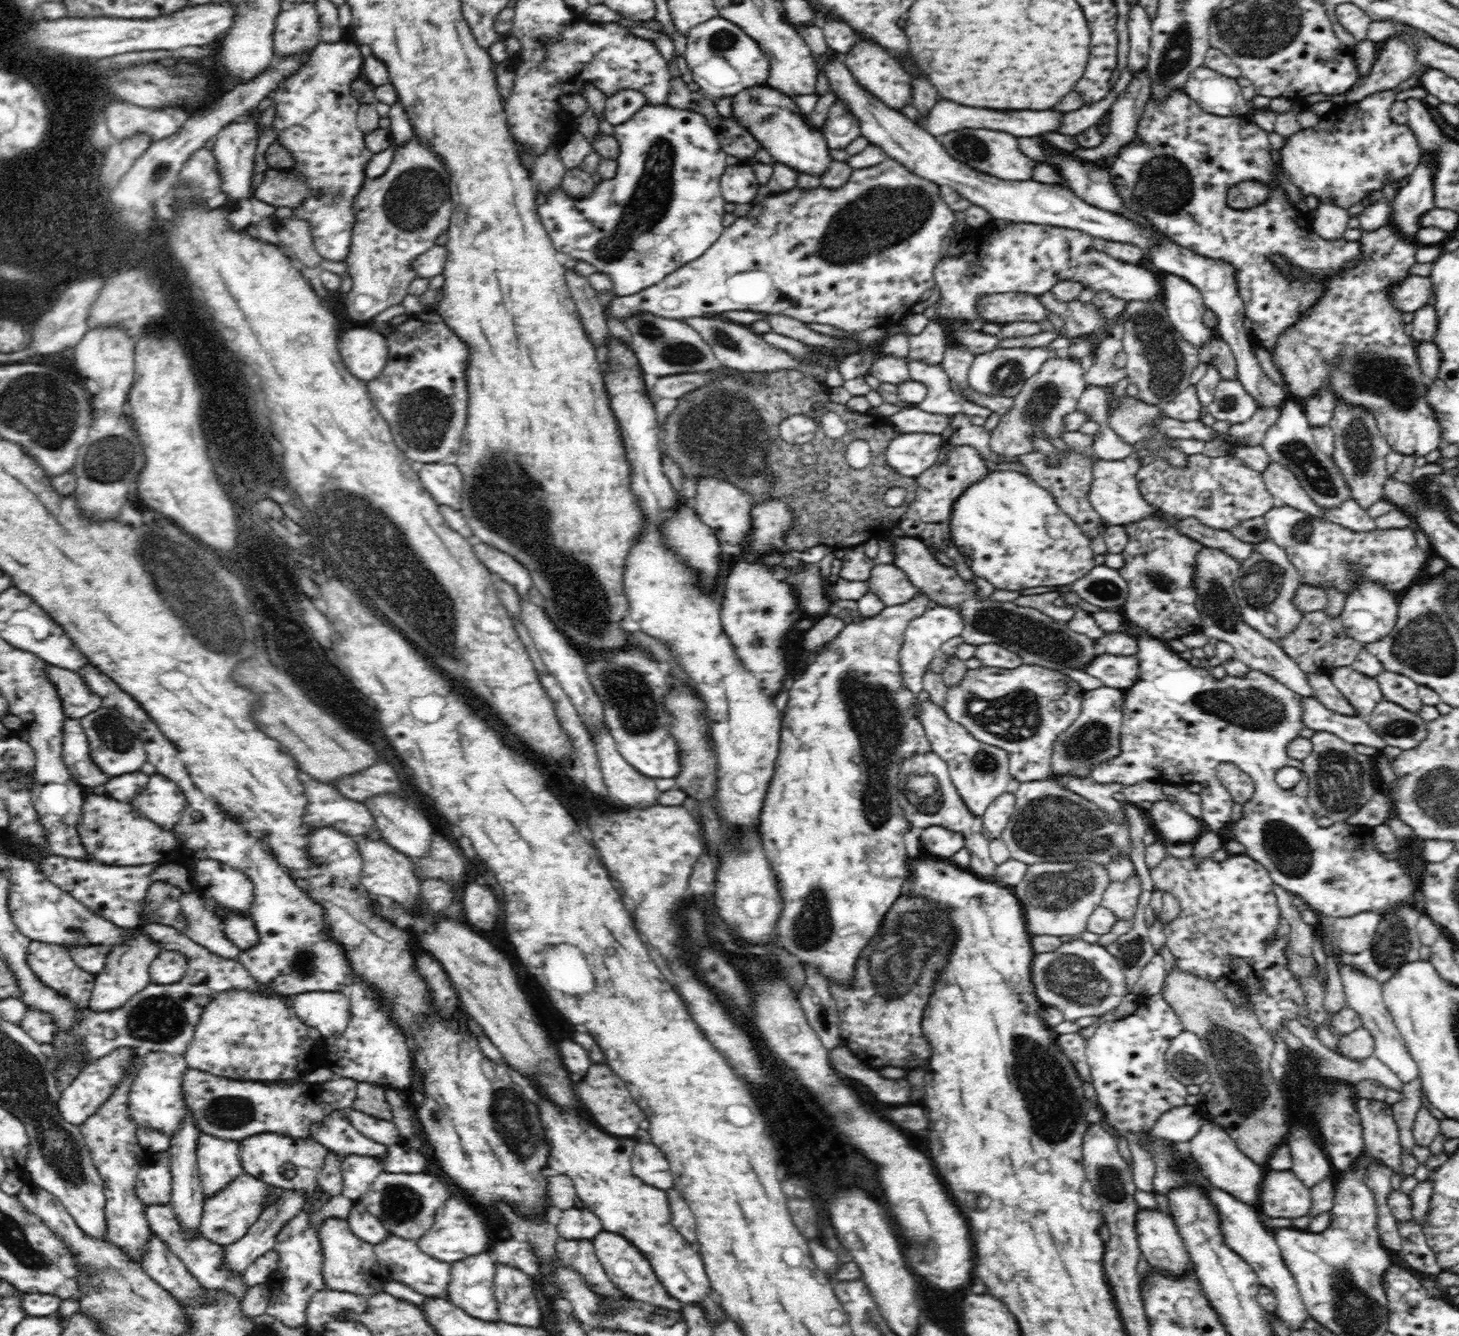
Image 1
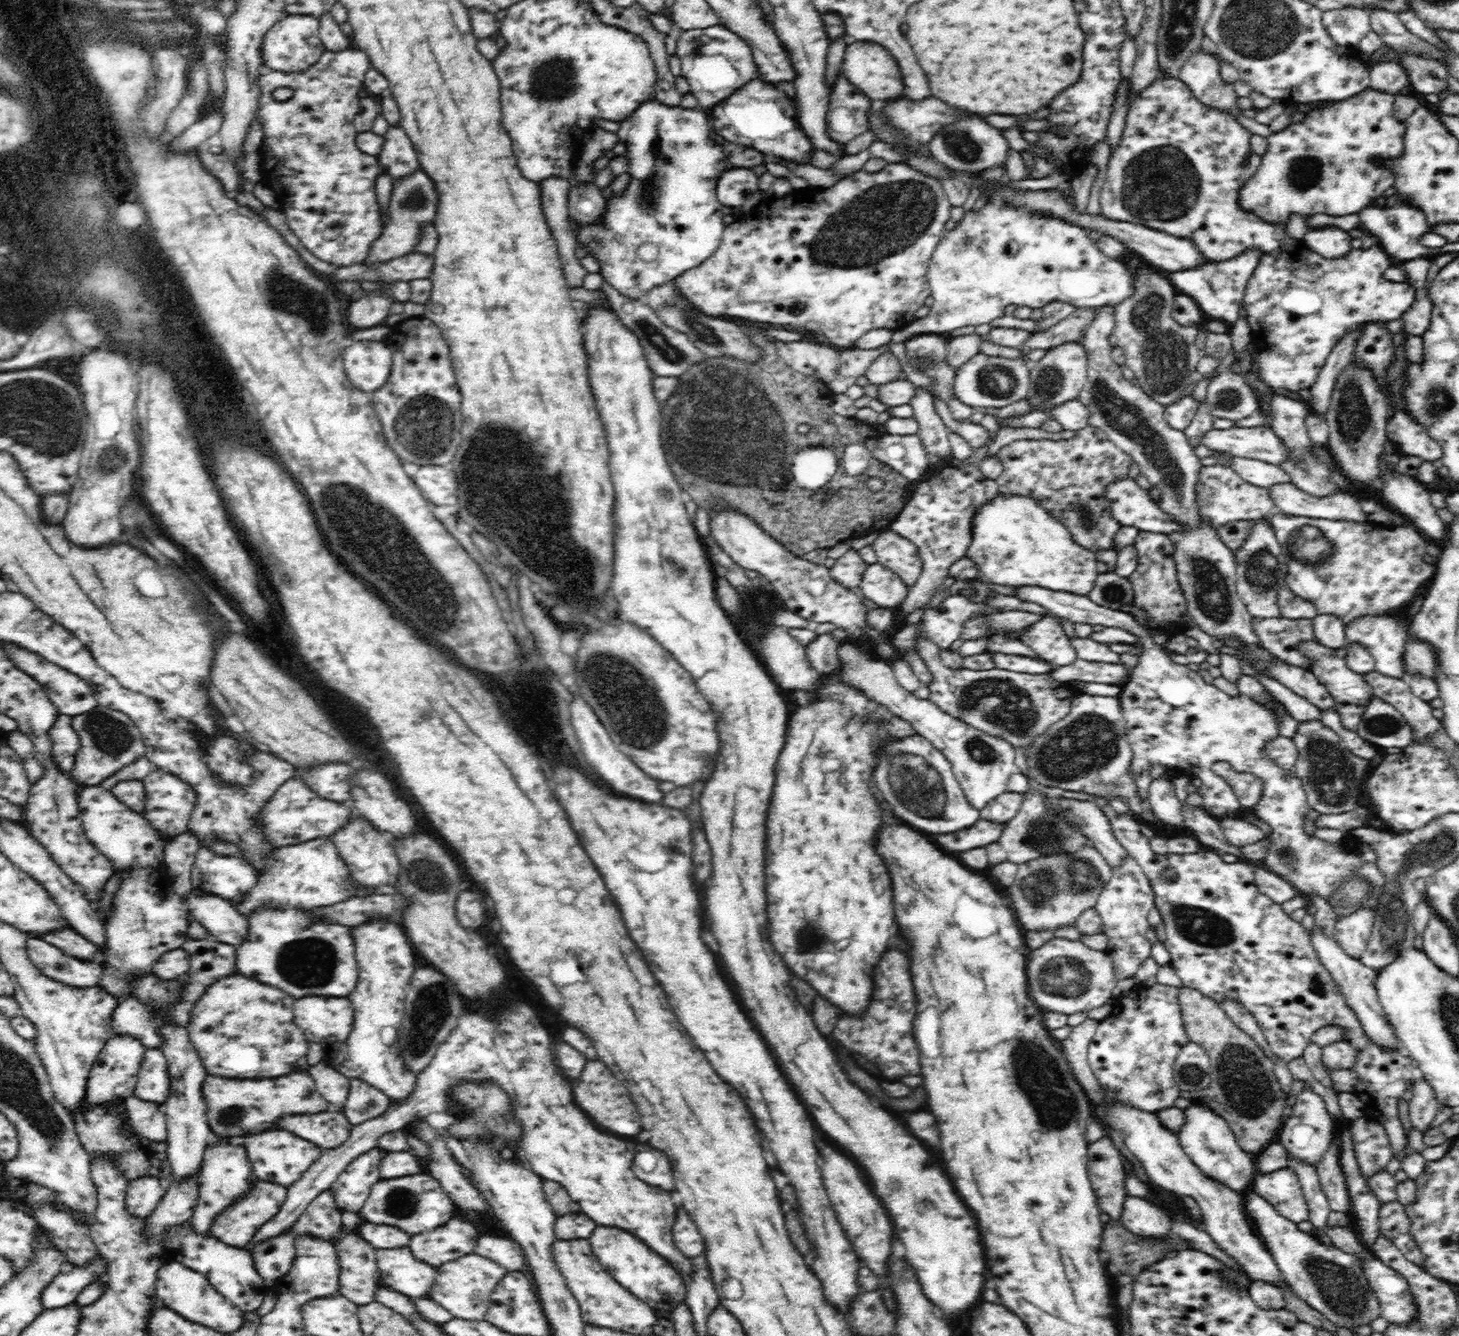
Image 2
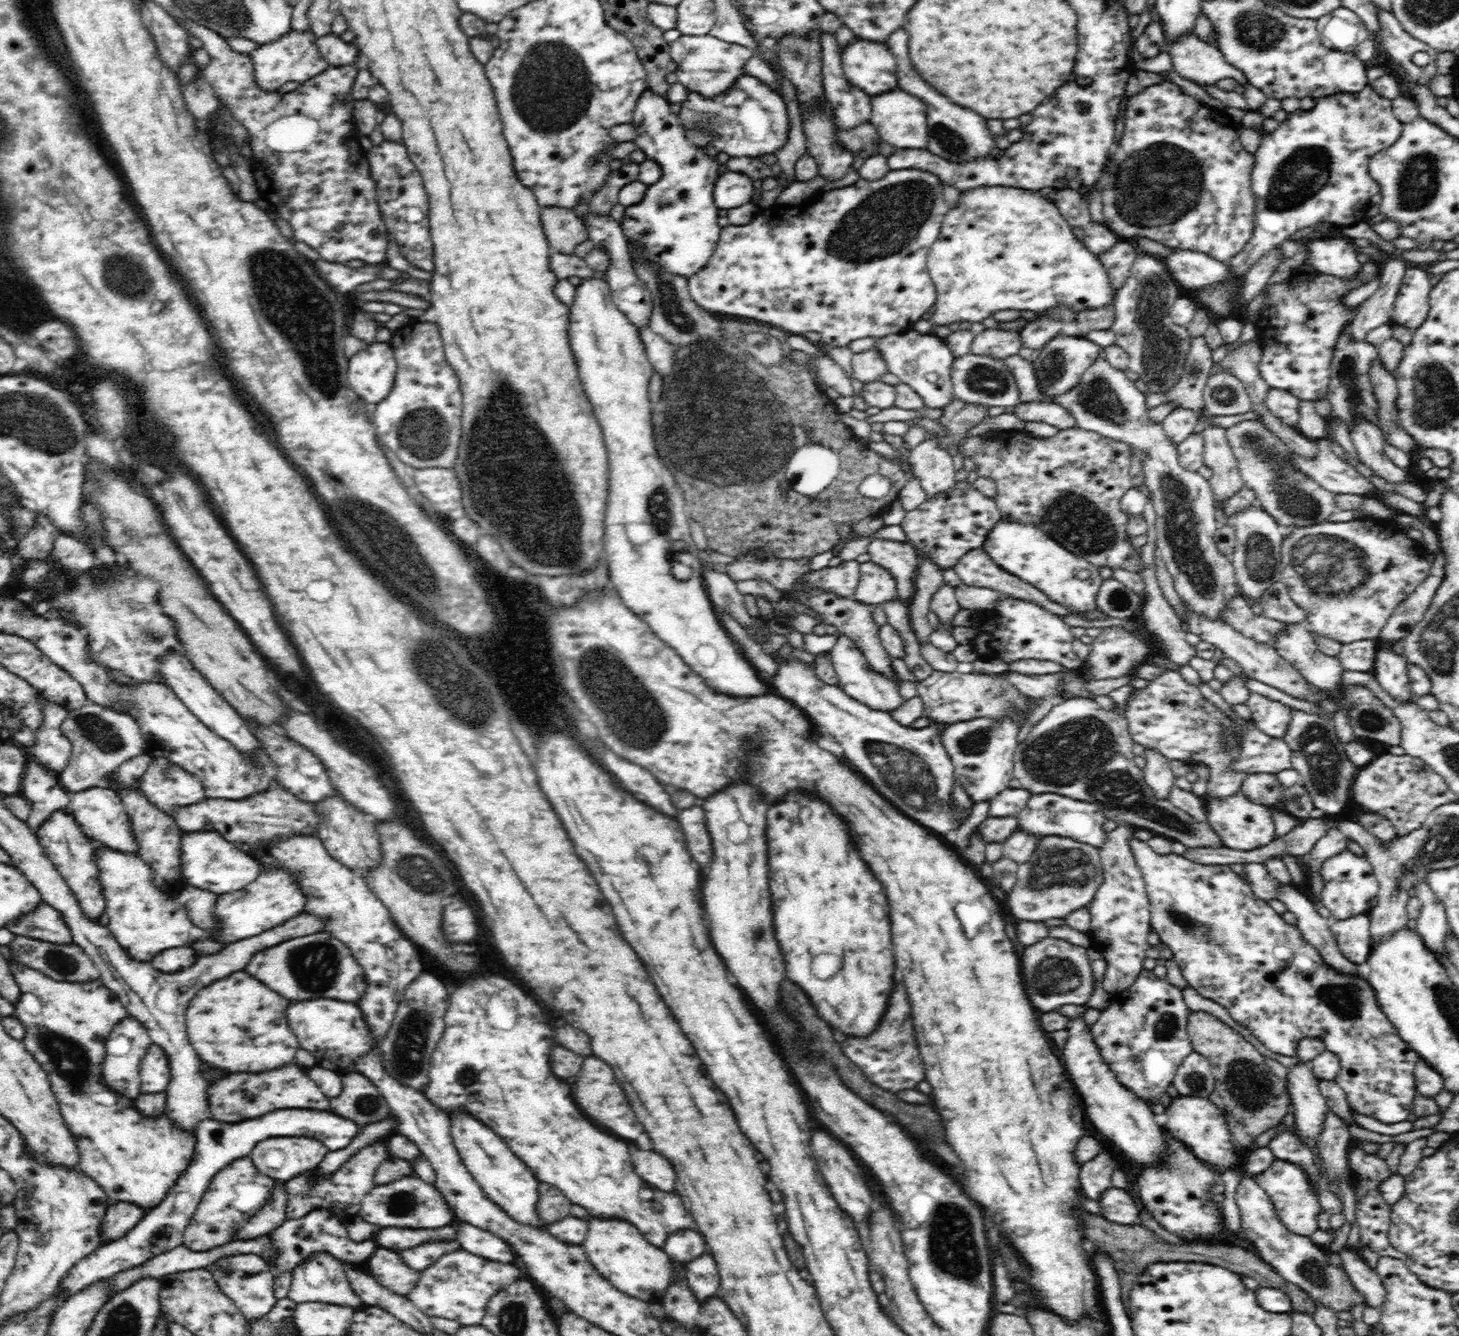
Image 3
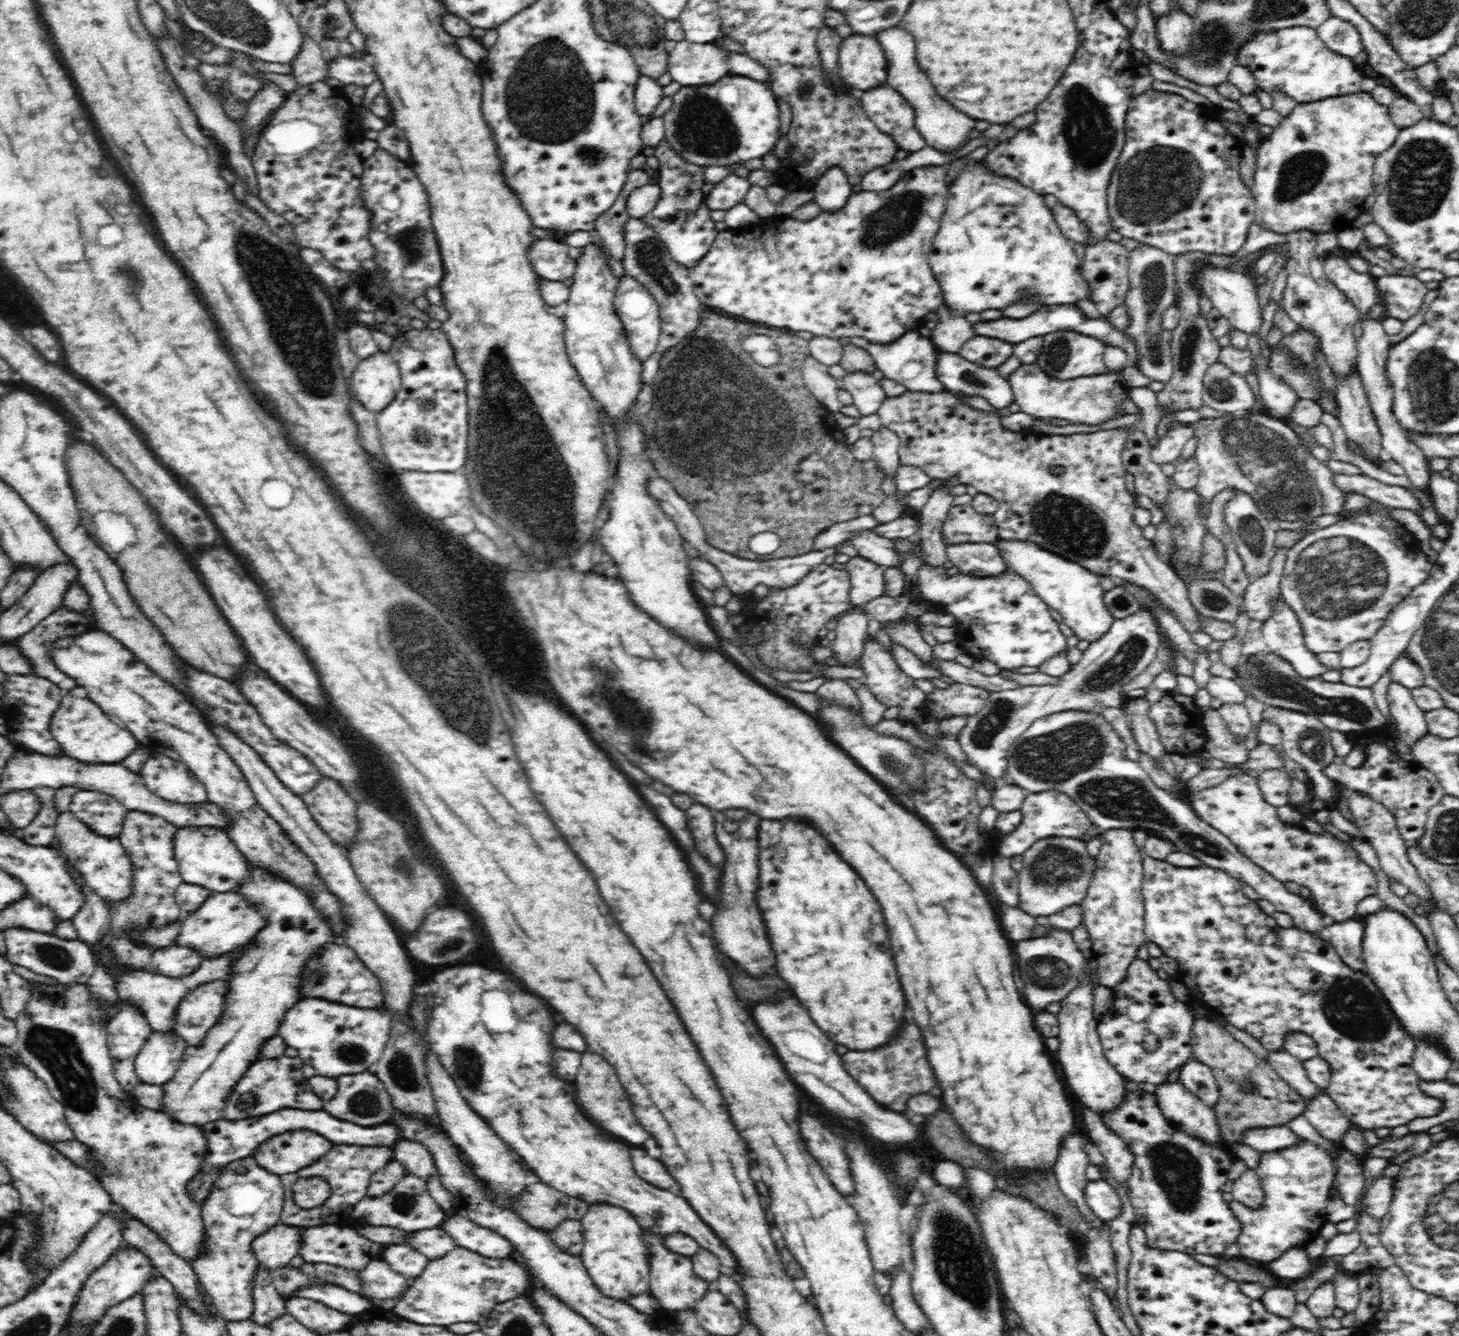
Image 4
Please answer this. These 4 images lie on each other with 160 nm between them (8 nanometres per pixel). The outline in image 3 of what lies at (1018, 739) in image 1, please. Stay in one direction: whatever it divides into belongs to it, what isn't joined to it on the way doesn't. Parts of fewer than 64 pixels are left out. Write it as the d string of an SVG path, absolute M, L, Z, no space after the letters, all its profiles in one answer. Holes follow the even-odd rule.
M926 555L920 556L920 562L915 577L915 594L908 606L910 626L914 629L920 644L928 642L933 632L933 624L927 621L926 614L930 612L932 596L940 590L943 584L943 570ZM933 670L930 677L917 681L917 696L922 699L924 717L936 724L952 725L956 722L970 721L975 718L990 718L1002 722L1006 718L1016 717L1024 726L1032 710L1038 705L1036 698L1022 694L1015 686L1005 680L1002 674L955 674Z

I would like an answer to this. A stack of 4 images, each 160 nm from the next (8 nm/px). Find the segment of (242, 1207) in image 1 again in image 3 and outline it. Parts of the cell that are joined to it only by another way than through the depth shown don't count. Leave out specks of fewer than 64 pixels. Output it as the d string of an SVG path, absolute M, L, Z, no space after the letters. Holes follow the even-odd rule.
M281 1183L274 1184L272 1190L272 1199L248 1222L244 1222L242 1226L238 1226L236 1230L236 1239L250 1240L258 1238L262 1235L268 1235L272 1230L278 1228L280 1224L287 1220L286 1206L288 1202L288 1195Z

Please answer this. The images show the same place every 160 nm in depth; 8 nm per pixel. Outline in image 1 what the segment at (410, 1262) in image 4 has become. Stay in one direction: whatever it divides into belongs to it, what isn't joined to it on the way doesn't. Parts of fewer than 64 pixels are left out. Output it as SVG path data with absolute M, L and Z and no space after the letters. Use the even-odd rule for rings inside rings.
M450 1198L450 1202L446 1202L444 1208L440 1206L440 1210L436 1212L436 1218L434 1218L434 1226L430 1226L415 1241L424 1254L428 1254L430 1258L436 1258L440 1262L453 1263L478 1253L490 1251L486 1250L488 1236L486 1236L484 1220L468 1204L464 1204L458 1198Z

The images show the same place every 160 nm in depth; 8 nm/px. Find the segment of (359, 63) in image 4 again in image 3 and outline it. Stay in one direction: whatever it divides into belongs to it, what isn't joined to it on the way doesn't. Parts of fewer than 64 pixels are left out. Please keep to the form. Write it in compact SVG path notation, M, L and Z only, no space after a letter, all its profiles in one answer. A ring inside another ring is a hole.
M331 33L329 36L316 38L315 45L329 66L346 66L357 64L361 60L360 52L354 42L346 43L340 36Z

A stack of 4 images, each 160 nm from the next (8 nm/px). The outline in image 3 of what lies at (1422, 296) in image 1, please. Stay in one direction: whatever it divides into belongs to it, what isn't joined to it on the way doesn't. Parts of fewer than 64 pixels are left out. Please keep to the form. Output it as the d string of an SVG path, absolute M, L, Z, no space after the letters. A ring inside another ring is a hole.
M1168 80L1130 97L1124 110L1124 131L1116 142L1108 183L1102 190L1104 225L1125 239L1144 237L1170 249L1209 254L1219 261L1227 262L1245 250L1254 230L1251 172L1255 158L1242 146L1237 127L1221 110L1202 104ZM1130 206L1142 206L1146 214L1136 216L1132 212L1142 210L1128 210ZM1371 259L1360 266L1360 276L1354 280L1321 273L1303 276L1303 272L1297 269L1284 283L1269 290L1255 326L1256 338L1262 347L1258 368L1271 389L1290 391L1304 401L1326 399L1337 340L1356 314L1354 309L1343 304L1341 298L1378 276L1381 268L1381 264Z

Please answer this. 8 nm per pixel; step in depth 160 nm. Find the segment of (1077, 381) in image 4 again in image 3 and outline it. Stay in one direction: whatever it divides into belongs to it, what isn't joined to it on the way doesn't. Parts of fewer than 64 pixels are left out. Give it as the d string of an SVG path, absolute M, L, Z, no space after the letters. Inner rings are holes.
M1102 350L1094 364L1082 375L1081 381L1073 386L1066 393L1050 397L1044 395L1040 389L1038 377L1034 370L1033 363L1019 354L1004 358L1003 361L1014 375L1019 393L1020 402L1053 402L1068 410L1074 418L1076 427L1082 430L1090 430L1101 434L1106 438L1113 438L1118 442L1124 442L1131 448L1132 452L1141 452L1147 456L1143 463L1143 475L1145 485L1151 493L1156 512L1156 545L1157 553L1162 558L1168 572L1174 579L1174 589L1180 596L1185 606L1190 607L1198 615L1204 615L1209 619L1220 619L1221 612L1225 609L1227 602L1232 597L1238 597L1237 579L1232 559L1224 554L1220 554L1217 549L1215 538L1216 529L1220 527L1216 520L1213 493L1209 482L1202 478L1196 471L1188 471L1178 463L1178 446L1174 445L1165 433L1160 422L1149 420L1150 410L1146 408L1146 393L1142 393L1135 385L1134 381L1128 379L1123 370L1112 368L1105 359L1105 352Z

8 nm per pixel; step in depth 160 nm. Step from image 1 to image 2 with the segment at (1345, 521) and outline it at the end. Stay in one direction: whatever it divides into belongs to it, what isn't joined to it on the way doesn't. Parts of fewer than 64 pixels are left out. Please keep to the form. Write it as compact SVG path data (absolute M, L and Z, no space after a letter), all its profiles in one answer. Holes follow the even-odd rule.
M1291 483L1274 484L1269 490L1274 506L1282 514L1328 521L1367 522L1367 513L1362 511L1360 500L1353 495L1332 494L1318 498Z

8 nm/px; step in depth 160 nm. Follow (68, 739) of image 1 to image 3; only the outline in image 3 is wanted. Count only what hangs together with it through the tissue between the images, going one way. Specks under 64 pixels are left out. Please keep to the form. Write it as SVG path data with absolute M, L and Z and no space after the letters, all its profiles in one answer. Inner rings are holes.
M38 691L38 693L44 710L42 712L44 720L42 720L42 726L36 731L34 746L28 746L28 748L34 760L59 773L68 767L72 754L70 742L64 738L63 732L58 730L62 720L67 717L66 710L60 704L42 696L42 692Z

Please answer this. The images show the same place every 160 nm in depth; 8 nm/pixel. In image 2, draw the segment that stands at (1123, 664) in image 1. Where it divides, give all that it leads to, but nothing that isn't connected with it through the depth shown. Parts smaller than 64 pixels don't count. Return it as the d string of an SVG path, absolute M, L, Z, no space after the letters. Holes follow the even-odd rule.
M1077 658L1068 666L1061 666L1049 673L1051 680L1056 682L1100 682L1100 684L1124 685L1130 676L1126 675L1124 665L1111 662L1090 662Z

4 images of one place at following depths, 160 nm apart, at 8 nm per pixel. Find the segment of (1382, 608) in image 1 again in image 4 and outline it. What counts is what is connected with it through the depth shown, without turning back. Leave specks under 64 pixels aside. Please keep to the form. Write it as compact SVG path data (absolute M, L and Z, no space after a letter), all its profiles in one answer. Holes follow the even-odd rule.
M1396 682L1390 683L1386 698L1400 740L1412 748L1429 734L1424 711L1414 702L1410 689Z

